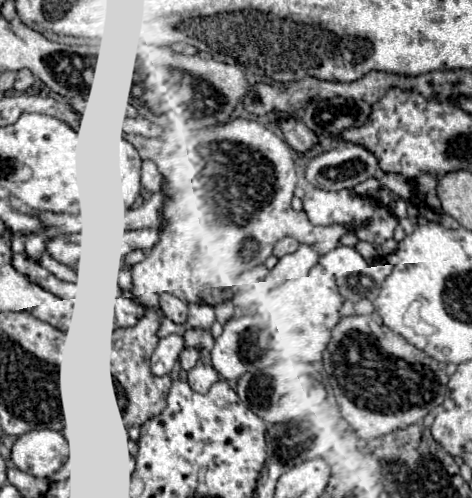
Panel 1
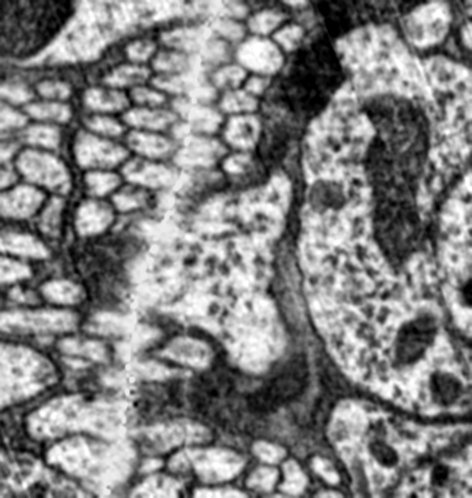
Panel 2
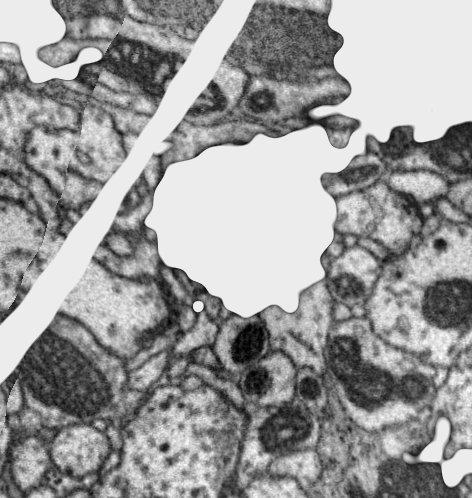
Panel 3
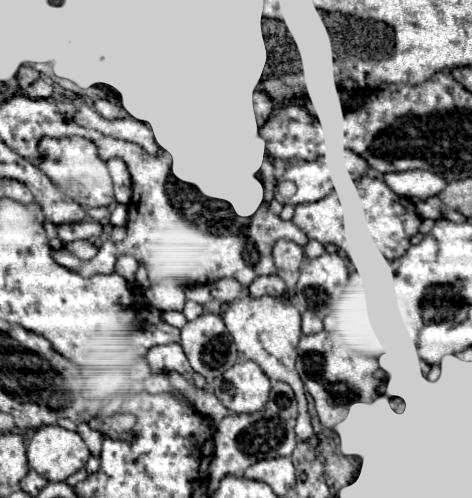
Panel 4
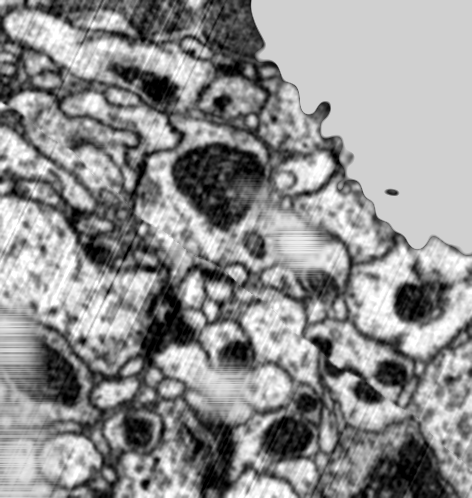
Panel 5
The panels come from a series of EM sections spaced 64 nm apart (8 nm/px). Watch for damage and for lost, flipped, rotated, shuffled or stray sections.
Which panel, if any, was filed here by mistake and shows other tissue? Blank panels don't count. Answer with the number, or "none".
2

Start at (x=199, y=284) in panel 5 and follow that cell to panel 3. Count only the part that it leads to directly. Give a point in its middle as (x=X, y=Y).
(x=211, y=301)

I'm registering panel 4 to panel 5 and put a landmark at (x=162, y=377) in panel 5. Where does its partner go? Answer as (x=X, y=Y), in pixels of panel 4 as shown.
(x=145, y=374)

